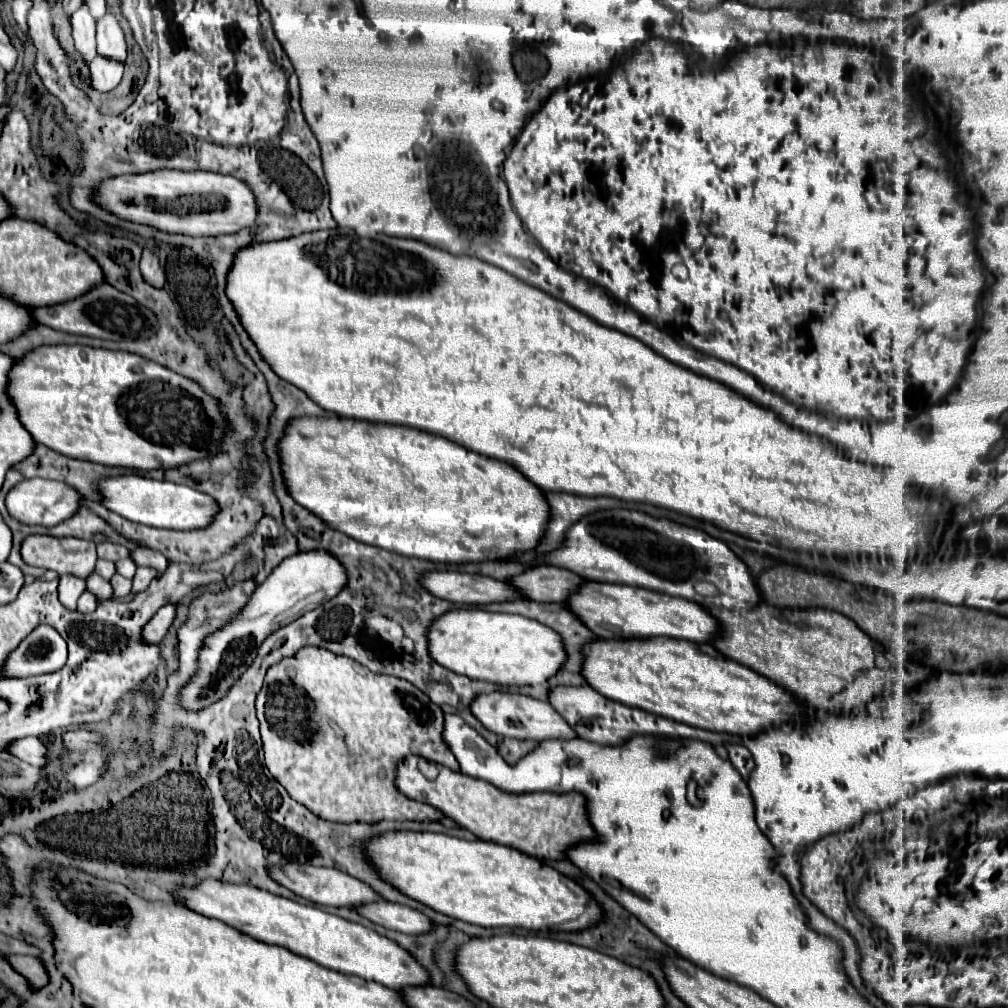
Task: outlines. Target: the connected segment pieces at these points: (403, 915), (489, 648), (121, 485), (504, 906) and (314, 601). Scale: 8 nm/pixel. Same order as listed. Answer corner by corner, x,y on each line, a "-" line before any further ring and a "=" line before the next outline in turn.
388,900
358,906
356,910
362,916
366,916
368,920
372,920
374,924
380,924
384,928
398,930
398,932
404,932
404,934
420,936
420,934
428,934
434,928
434,922
428,916
424,916
422,912
418,912
410,906
388,902
=
452,610
430,626
430,656
444,668
472,680
500,686
534,686
562,672
568,660
562,636
518,614
492,614
486,610
=
118,476
118,478
106,478
100,482
104,500
102,504
132,520
138,524
154,526
154,528
168,528
168,530
198,530
208,528
210,520
214,520
218,512
218,502
212,496
206,496
204,492
196,492
194,488
164,482
164,480
152,480
152,478
140,478
140,476
=
386,832
376,840
370,840
366,844
366,852
370,852
370,860
376,864
382,878
394,884
400,892
462,922
486,928
542,930
546,926
554,932
580,932
582,928
598,924
598,916
602,916
602,908
598,908
598,904
590,900
586,888
574,884
572,878
560,874
542,860
534,860
534,856
526,856
516,848
496,842
468,842
432,832
=
326,550
298,552
282,560
266,582
258,586
246,608
230,624
206,638
204,648
200,650
200,672
182,688
182,704
190,710
200,710
222,698
232,682
250,666
260,642
270,632
334,598
346,586
346,580
346,568

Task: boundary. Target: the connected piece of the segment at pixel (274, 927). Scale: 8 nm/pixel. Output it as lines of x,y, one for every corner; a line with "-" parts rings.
212,878
204,880
204,884
198,884
196,888
178,890
176,898
202,916
218,918
260,942
284,946
290,952
310,958
330,970
374,980
392,990
428,984
428,970
398,942
362,924
328,914
316,906
306,906
282,896
274,896
254,886
224,884

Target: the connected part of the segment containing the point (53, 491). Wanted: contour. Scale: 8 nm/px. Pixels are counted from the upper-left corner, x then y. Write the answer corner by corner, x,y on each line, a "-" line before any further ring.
30,478
30,480
22,480
8,492
6,508
10,516
22,524
56,526
78,514
80,500
82,500
82,494
76,488
70,488
68,484
54,482
54,480
42,480
42,478

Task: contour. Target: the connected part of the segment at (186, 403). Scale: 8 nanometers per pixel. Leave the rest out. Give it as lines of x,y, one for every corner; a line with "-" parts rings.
90,346
36,348
10,370
8,392
18,408
20,422
32,432
34,440
64,456
112,468
134,468
142,472
180,468
182,464
216,456
222,446
222,436
230,430
220,400
206,394
200,384
154,364
154,360
122,350

